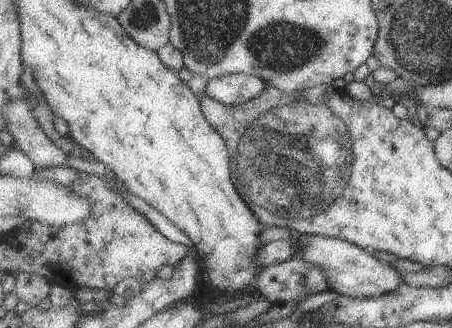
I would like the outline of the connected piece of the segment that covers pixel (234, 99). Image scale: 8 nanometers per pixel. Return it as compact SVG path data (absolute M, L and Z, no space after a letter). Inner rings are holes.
M232 73L208 80L204 94L227 105L241 105L258 96L268 84L256 75Z

